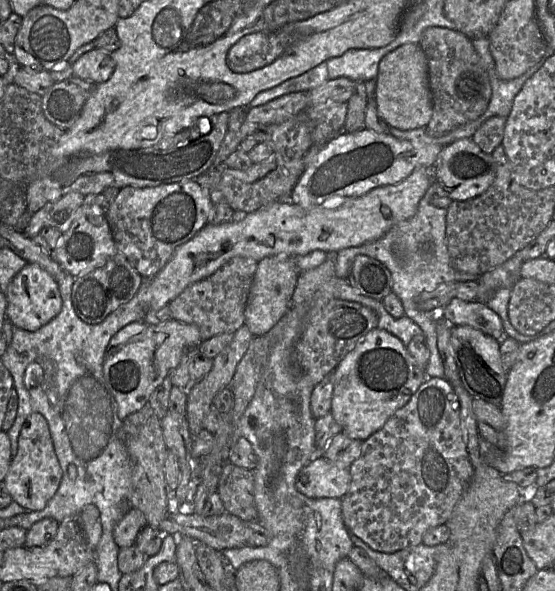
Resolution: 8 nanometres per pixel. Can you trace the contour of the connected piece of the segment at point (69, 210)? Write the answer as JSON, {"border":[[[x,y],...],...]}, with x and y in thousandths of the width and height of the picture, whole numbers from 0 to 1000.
{"border":[[[124,325],[58,362],[41,394],[56,404],[67,399],[79,384],[101,384],[115,394],[151,343],[157,343],[155,332],[142,325]]]}

